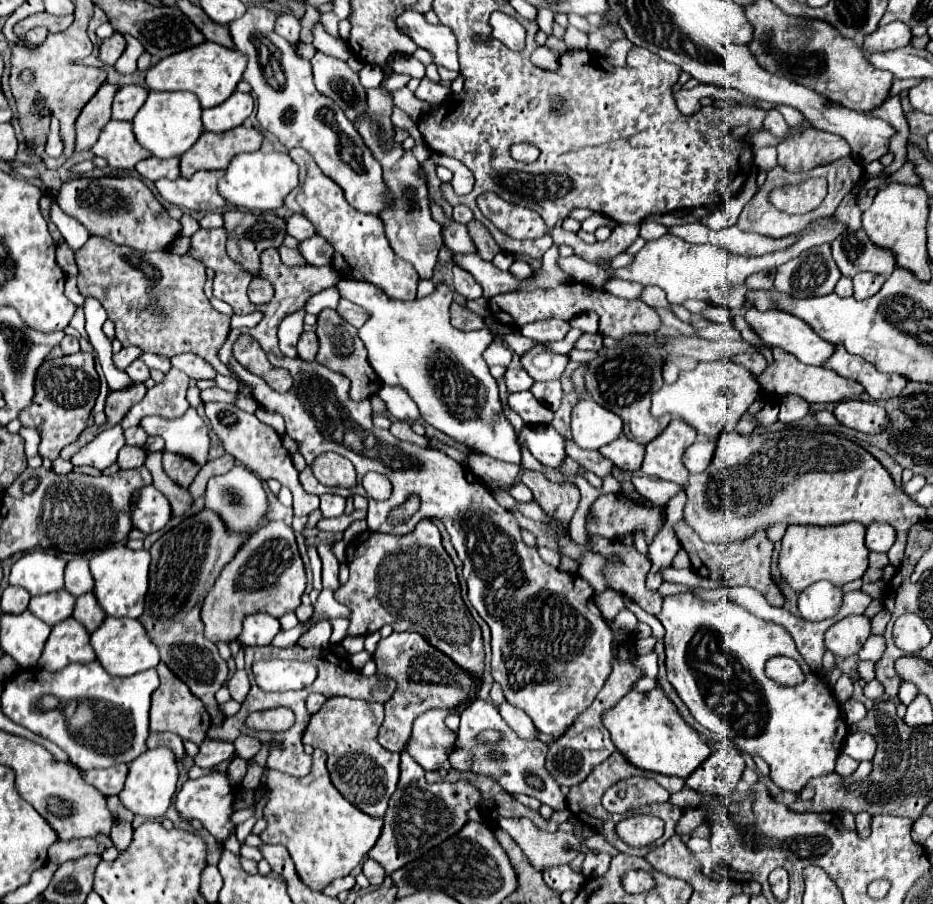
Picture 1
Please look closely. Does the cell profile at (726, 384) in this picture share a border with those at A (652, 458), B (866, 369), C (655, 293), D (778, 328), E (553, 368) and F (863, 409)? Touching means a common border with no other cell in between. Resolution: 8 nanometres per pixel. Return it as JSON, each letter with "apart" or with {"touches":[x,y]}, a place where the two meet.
{"A":{"touches":[686,422]},"B":"apart","C":"apart","D":"apart","E":"apart","F":"apart"}

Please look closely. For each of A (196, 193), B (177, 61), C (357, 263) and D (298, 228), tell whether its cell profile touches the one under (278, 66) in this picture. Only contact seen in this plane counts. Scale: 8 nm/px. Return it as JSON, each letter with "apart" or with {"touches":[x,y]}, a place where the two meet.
{"A":"apart","B":{"touches":[246,61]},"C":{"touches":[333,181]},"D":"apart"}

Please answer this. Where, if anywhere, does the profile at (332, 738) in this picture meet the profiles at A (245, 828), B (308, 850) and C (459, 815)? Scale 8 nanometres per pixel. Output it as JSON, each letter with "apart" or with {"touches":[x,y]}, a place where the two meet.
{"A":"apart","B":{"touches":[339,791]},"C":{"touches":[396,785]}}

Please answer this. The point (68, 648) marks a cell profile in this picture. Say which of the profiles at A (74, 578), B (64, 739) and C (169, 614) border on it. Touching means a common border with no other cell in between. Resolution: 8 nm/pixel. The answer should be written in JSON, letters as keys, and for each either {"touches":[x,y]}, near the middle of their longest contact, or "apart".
{"A":"apart","B":{"touches":[64,666]},"C":"apart"}

